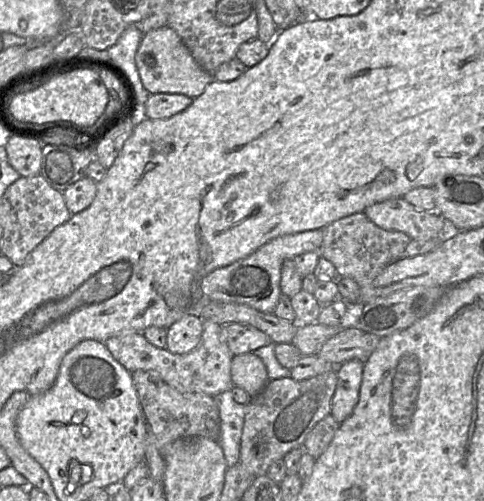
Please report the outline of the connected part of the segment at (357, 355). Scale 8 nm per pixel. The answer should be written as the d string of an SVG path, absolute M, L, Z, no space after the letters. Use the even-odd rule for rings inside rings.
M345 326L329 339L316 355L334 365L341 365L354 359L365 363L377 348L380 339L359 328Z

